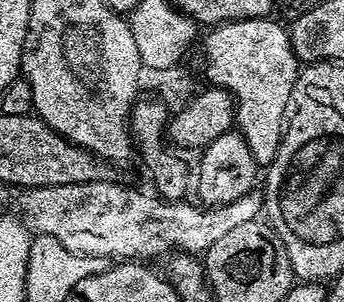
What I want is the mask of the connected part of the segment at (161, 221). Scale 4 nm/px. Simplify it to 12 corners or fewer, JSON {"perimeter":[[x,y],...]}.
{"perimeter":[[119,181],[32,187],[35,235],[75,254],[151,261],[205,253],[259,219],[258,190],[224,207]]}

